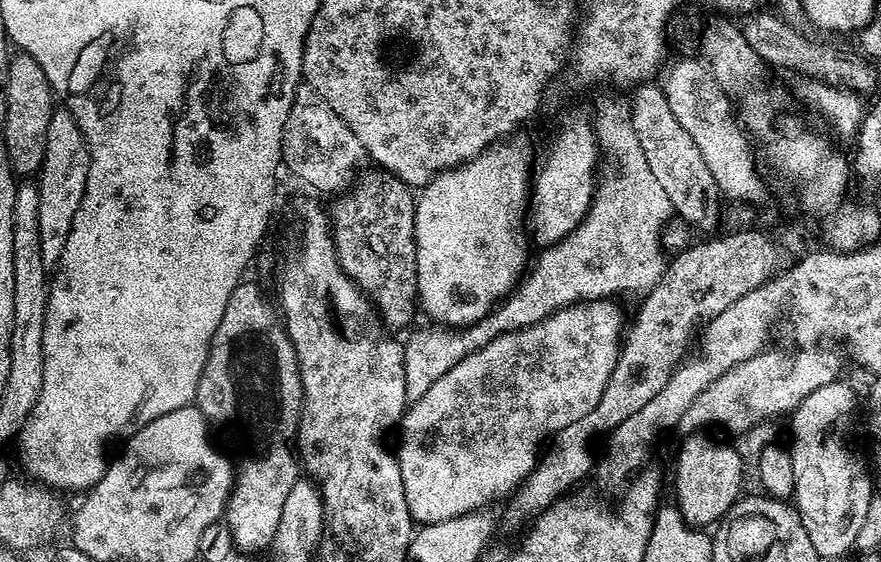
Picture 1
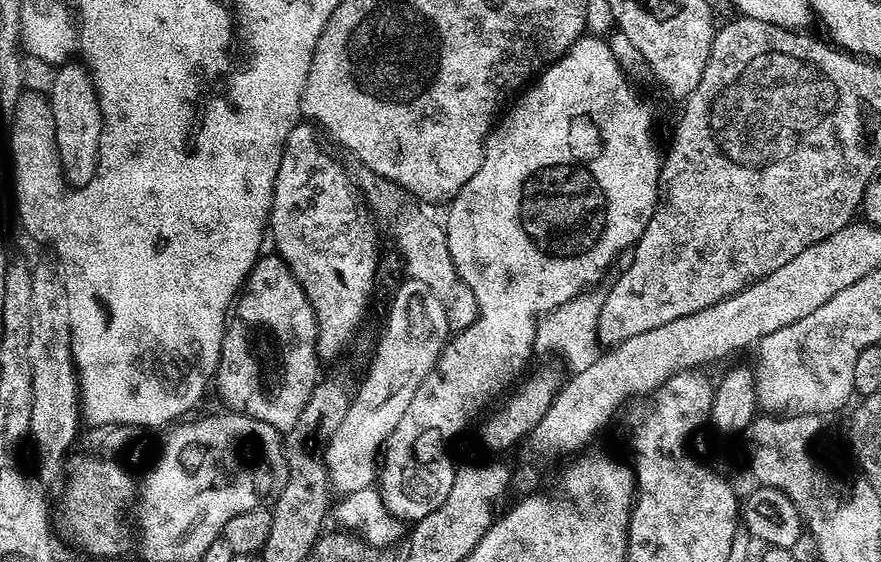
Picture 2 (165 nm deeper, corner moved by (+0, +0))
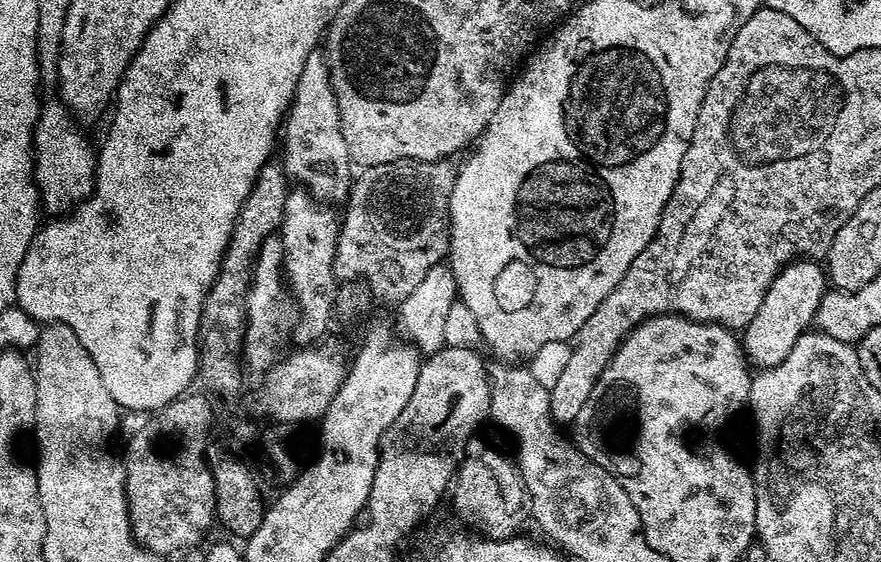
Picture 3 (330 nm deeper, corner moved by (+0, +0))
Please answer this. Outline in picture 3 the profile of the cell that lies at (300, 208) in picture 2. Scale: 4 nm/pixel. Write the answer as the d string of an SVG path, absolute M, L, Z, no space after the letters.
M320 54L309 56L304 64L298 86L292 95L292 103L282 124L282 163L284 175L289 181L296 183L297 180L300 183L297 185L306 190L313 200L343 205L352 190L354 168L346 150L346 138L342 138L340 111L325 68L325 57Z

